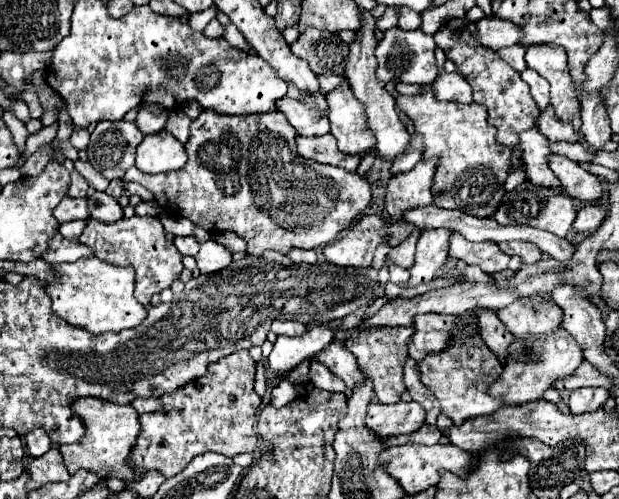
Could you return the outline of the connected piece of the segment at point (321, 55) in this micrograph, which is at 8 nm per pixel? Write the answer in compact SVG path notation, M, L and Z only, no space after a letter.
M327 34L307 42L299 36L291 50L297 58L307 60L315 74L345 74L349 46L339 38L339 34Z

